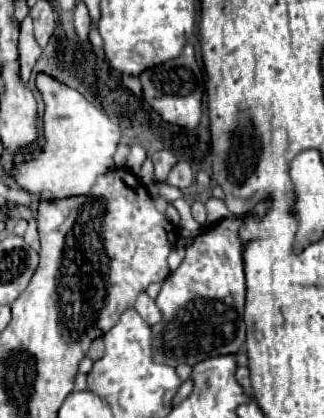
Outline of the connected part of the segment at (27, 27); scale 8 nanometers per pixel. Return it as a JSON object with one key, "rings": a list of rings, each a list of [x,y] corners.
{"rings":[[[27,16],[21,22],[21,36],[19,36],[19,62],[21,62],[21,80],[27,82],[31,78],[31,72],[35,68],[35,62],[39,60],[41,46],[35,42],[33,36],[33,20]]]}

